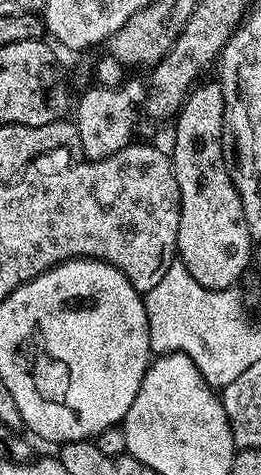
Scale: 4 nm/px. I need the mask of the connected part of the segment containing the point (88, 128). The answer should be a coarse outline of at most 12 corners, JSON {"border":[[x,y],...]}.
{"border":[[137,79],[92,85],[73,110],[82,157],[130,146],[149,93]]}

